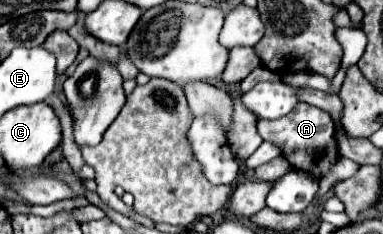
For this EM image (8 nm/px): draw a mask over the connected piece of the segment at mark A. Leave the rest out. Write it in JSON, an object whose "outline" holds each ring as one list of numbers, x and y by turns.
{"outline":[[309,103,297,105,297,109,293,113,279,117,275,121,261,119,259,121,259,133,265,141,279,145,283,155,289,159,289,163,293,167,309,171,317,177,323,177,329,171,331,161,335,161,339,155,337,143,335,143,335,129,333,129,333,121,331,121,329,113,319,109,319,107,313,107]]}

